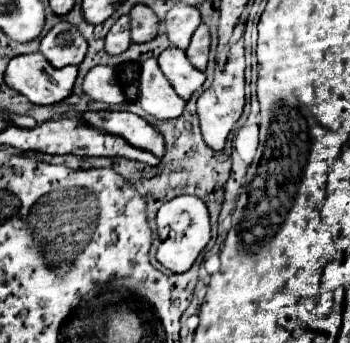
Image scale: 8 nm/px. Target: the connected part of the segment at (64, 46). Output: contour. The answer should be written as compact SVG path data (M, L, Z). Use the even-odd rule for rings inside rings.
M58 22L46 36L40 40L38 52L46 56L46 60L54 68L78 66L86 54L86 40L80 36L76 26L70 22Z

